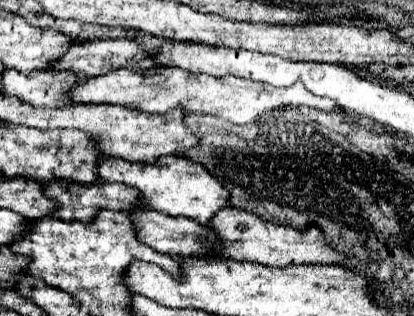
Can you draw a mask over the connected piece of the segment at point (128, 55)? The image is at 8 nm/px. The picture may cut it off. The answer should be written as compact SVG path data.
M143 35L143 37L133 37L133 39L87 39L87 41L77 41L71 43L71 47L67 49L67 53L53 61L49 69L45 71L67 71L67 73L75 73L81 77L95 77L95 75L103 75L115 69L147 69L153 67L155 61L147 55L151 49L161 47L165 41L153 35Z

